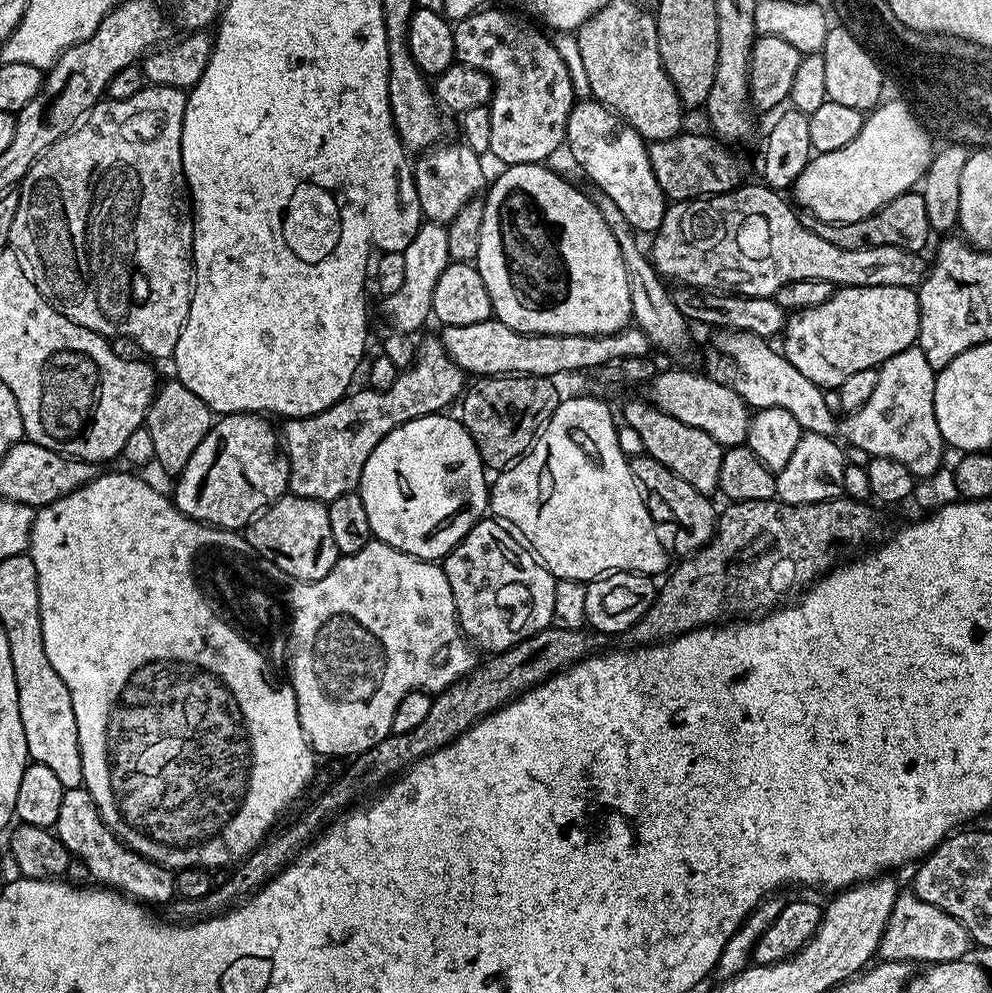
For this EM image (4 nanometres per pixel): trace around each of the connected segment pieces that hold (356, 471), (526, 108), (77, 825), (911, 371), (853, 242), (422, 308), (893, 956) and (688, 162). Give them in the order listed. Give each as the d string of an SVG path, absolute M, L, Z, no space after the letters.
M433 335L419 341L412 363L401 371L400 377L394 382L394 386L390 386L390 390L365 387L363 391L353 391L324 412L283 421L282 451L288 458L288 492L291 495L327 502L347 492L357 491L366 458L370 458L374 446L378 446L378 442L382 442L382 438L386 438L386 434L390 434L400 424L451 409L448 407L452 403L453 407L466 391L466 373L458 367L454 358L450 358L450 354L444 349L444 343Z
M484 6L479 12L472 12L466 18L455 21L452 33L456 60L466 66L474 66L474 70L483 70L492 77L492 102L487 105L490 114L491 155L497 156L504 166L544 164L547 156L554 155L565 143L570 110L577 103L578 89L573 86L570 70L566 70L566 62L562 54L558 54L555 43L551 39L547 40L535 28L537 25L531 19L515 11L507 11Z
M81 786L64 789L54 831L68 853L86 864L91 879L97 885L123 892L125 896L148 906L164 904L176 896L176 872L127 848L106 826L87 788Z
M919 346L902 350L894 354L894 358L886 358L886 362L878 369L878 386L874 386L874 394L870 394L866 406L843 417L845 420L840 424L839 439L845 445L853 444L858 451L865 452L865 457L881 456L894 458L894 462L902 462L902 466L906 466L906 470L910 470L917 478L934 474L945 463L944 452L946 453L944 439L938 430L940 418L936 407L937 375L937 369L926 362L926 354L922 354Z
M916 190L902 193L884 208L879 208L873 216L867 216L858 222L831 224L812 218L807 221L807 225L811 232L818 234L818 238L826 238L826 242L834 242L834 246L842 246L846 250L862 250L870 246L898 246L911 252L923 253L928 244L928 236L933 235L926 216L926 204L921 193Z
M431 222L421 223L418 234L414 234L414 242L403 250L406 258L406 278L401 288L395 294L383 297L384 316L389 320L391 327L398 332L416 334L432 316L434 302L434 286L438 286L438 278L448 269L450 263L448 251L450 245L446 243L447 227L443 224Z
M911 890L901 891L894 902L894 910L890 910L890 918L886 922L886 930L880 939L878 956L881 961L902 962L915 965L916 960L925 960L925 965L946 964L950 960L962 960L969 955L970 937L966 926L958 922L958 918L950 918L938 906L930 906L930 902L922 902Z
M685 131L668 140L653 139L648 144L650 166L658 186L662 186L665 197L672 202L687 202L710 196L720 196L724 192L733 192L745 179L744 168L740 160L732 156L733 149L725 146L711 135L695 136Z

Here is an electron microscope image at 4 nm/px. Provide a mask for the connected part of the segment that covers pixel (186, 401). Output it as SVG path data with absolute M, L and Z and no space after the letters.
M169 378L156 389L156 398L148 408L146 427L150 430L150 439L154 441L155 463L160 464L164 472L169 472L172 478L179 476L180 471L190 462L190 454L198 450L198 442L206 438L212 429L214 413L212 409L194 394L194 390L186 390L182 381Z

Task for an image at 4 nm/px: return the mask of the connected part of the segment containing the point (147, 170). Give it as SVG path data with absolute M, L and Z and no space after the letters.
M147 85L138 94L134 94L133 98L124 99L103 99L97 103L88 112L86 119L77 124L71 132L66 133L62 138L58 138L58 142L54 142L54 146L50 146L46 150L46 154L42 154L38 159L30 166L30 170L24 175L23 180L18 185L18 191L20 197L18 198L18 214L14 214L14 226L10 226L10 238L8 239L9 245L16 249L16 253L19 254L21 260L24 261L31 277L35 280L38 290L44 297L49 300L56 307L56 309L62 313L66 318L70 318L70 322L78 322L78 326L86 326L90 330L94 330L99 336L106 336L109 338L115 338L115 336L125 336L128 340L133 340L142 351L143 355L157 356L158 359L164 360L173 355L178 346L178 338L182 334L184 329L184 323L188 317L188 311L190 310L190 302L192 301L192 286L194 283L194 273L192 270L192 201L188 194L188 179L184 177L184 167L182 166L182 142L176 144L176 140L182 138L182 122L185 120L185 108L187 102L187 93L180 88L176 87L158 87L156 85Z

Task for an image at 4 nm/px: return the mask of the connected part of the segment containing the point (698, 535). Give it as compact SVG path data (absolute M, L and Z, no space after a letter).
M647 454L631 457L632 473L640 491L648 502L648 513L658 525L660 541L669 553L691 554L704 547L716 533L717 509L712 509L712 500L703 496L686 478L678 478L674 470L662 466L654 457Z

